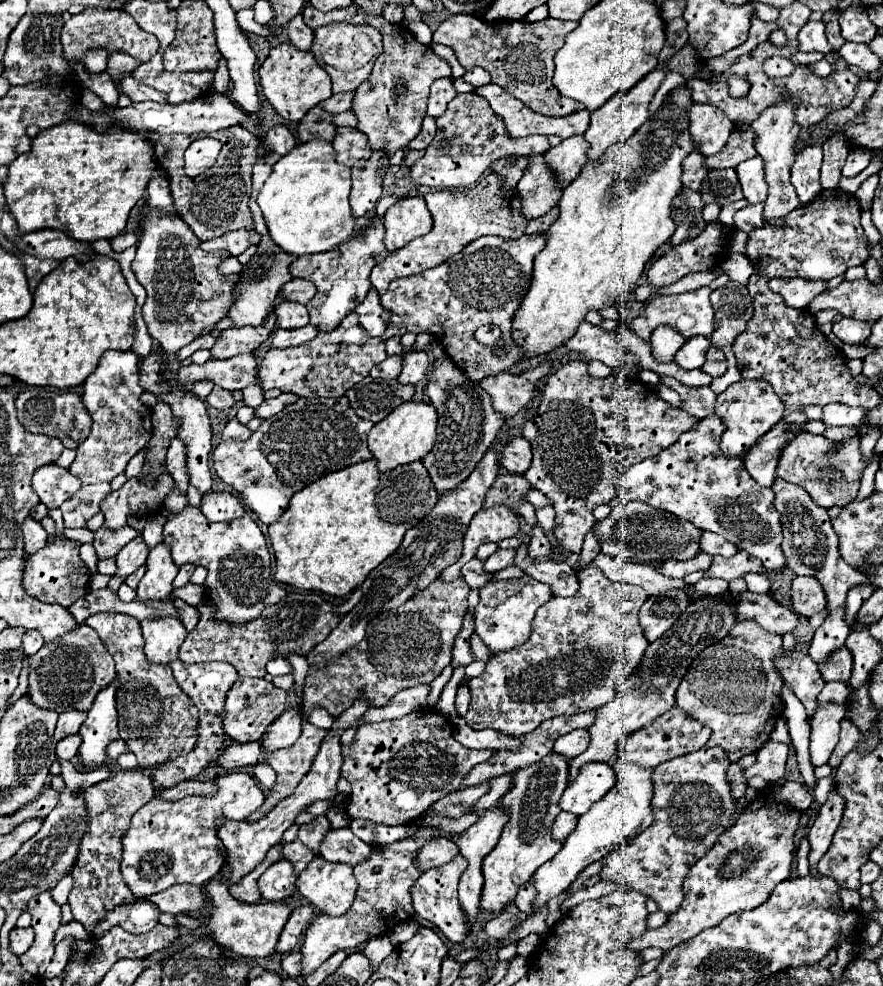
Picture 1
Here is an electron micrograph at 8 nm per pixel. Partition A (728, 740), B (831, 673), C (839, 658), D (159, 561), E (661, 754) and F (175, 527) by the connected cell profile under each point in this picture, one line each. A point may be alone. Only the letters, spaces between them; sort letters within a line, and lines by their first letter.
A
B C
D
E
F

